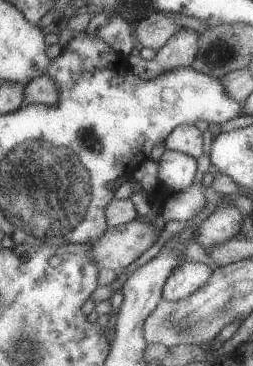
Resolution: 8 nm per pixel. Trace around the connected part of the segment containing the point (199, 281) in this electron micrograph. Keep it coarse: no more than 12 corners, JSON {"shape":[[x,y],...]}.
{"shape":[[187,262],[165,279],[167,301],[191,295],[209,281],[212,268]]}

